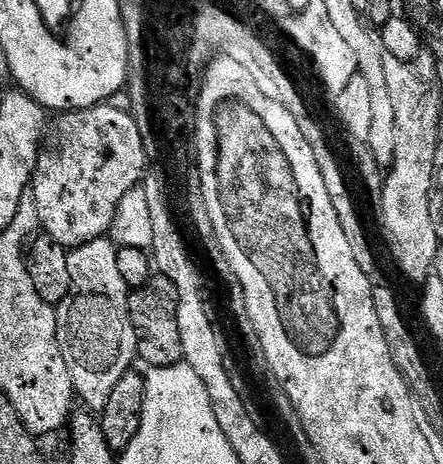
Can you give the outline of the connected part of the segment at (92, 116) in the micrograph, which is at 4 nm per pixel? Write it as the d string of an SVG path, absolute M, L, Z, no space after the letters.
M108 105L59 113L38 151L32 179L34 206L45 237L67 248L107 237L120 200L148 174L145 140L135 115Z

